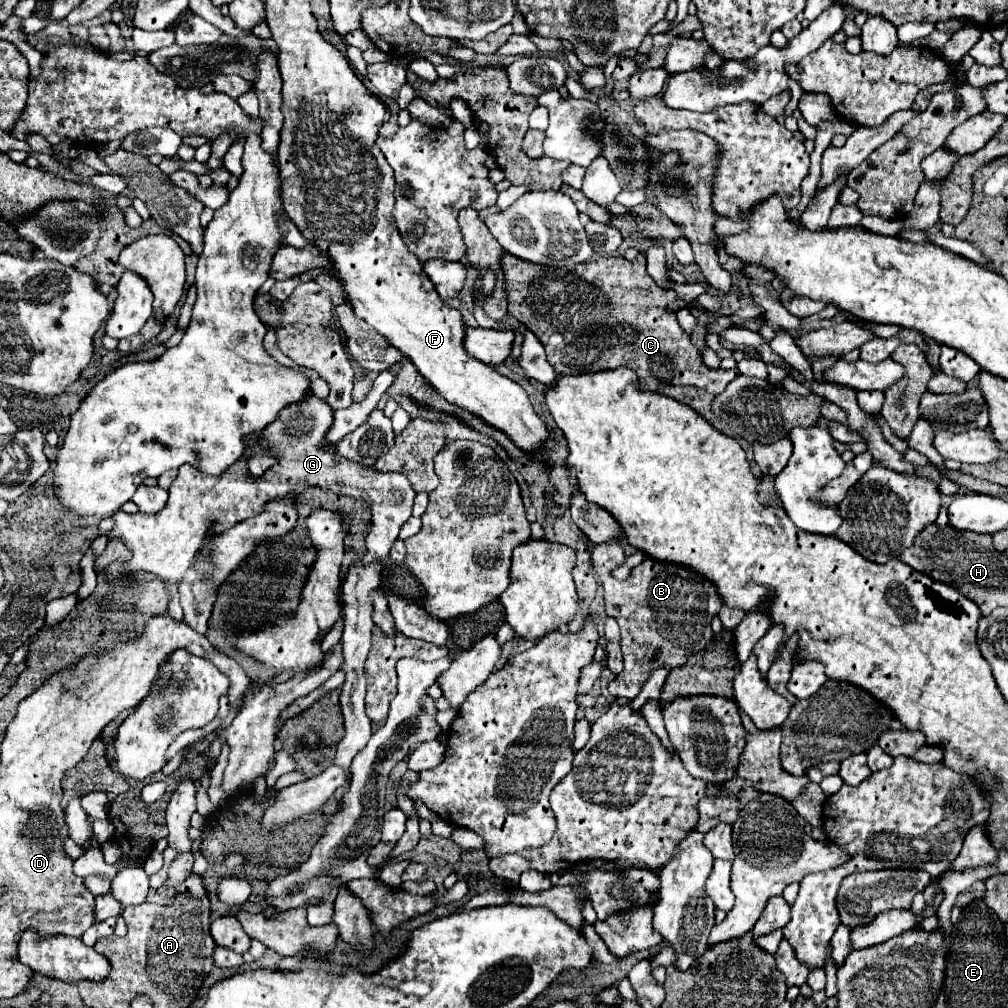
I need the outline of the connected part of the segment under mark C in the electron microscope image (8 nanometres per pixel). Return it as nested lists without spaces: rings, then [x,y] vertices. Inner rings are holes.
[[[503,251],[501,255],[501,273],[503,273],[503,279],[505,279],[505,291],[507,291],[507,311],[519,319],[529,331],[533,331],[537,335],[537,339],[545,345],[547,349],[547,355],[549,355],[549,363],[553,365],[553,369],[557,373],[563,373],[563,375],[583,375],[583,373],[589,373],[589,371],[605,371],[605,369],[615,369],[619,365],[623,367],[629,367],[637,373],[639,377],[639,383],[643,389],[647,391],[657,391],[661,385],[697,385],[697,387],[705,387],[709,389],[711,393],[721,393],[729,381],[733,381],[737,375],[739,375],[739,369],[709,369],[699,351],[695,349],[695,345],[691,343],[691,337],[679,327],[675,315],[669,315],[665,311],[665,307],[677,299],[677,293],[675,291],[665,291],[661,289],[651,277],[649,273],[645,271],[645,255],[641,253],[635,261],[627,261],[625,257],[605,257],[605,255],[599,255],[597,261],[587,261],[587,263],[579,263],[579,265],[573,265],[571,269],[551,269],[551,267],[545,267],[545,265],[535,265],[535,263],[529,263],[529,261],[523,261],[507,251]]]

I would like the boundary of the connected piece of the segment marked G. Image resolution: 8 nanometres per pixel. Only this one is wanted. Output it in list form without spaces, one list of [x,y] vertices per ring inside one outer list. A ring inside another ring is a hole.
[[[315,393],[313,395],[305,395],[299,403],[291,403],[289,407],[281,409],[279,417],[271,425],[267,425],[265,431],[259,433],[259,439],[253,439],[253,441],[261,441],[263,449],[269,449],[269,453],[273,453],[277,457],[277,463],[273,467],[269,467],[261,477],[251,477],[249,475],[245,457],[239,459],[233,467],[229,467],[227,471],[223,471],[223,475],[217,475],[217,477],[215,475],[207,475],[207,473],[203,473],[203,471],[199,471],[199,469],[195,469],[191,465],[185,465],[185,467],[179,467],[179,475],[177,475],[177,479],[169,487],[169,501],[165,503],[165,507],[159,513],[147,515],[147,513],[139,511],[135,515],[129,515],[125,511],[115,511],[111,515],[111,519],[115,521],[115,525],[111,529],[111,537],[123,539],[125,547],[135,557],[135,567],[141,569],[141,571],[155,573],[167,585],[167,591],[169,591],[169,615],[173,615],[173,619],[181,619],[183,617],[183,609],[181,609],[181,603],[179,603],[181,601],[179,583],[183,579],[183,573],[193,563],[193,559],[195,559],[195,555],[197,555],[205,535],[209,533],[211,523],[215,523],[215,531],[231,529],[235,523],[245,521],[245,519],[255,517],[257,513],[261,513],[263,505],[267,501],[277,499],[277,497],[285,497],[293,489],[297,493],[301,493],[305,487],[317,485],[317,487],[325,487],[325,489],[331,489],[331,491],[337,491],[337,493],[343,493],[343,495],[349,495],[349,497],[365,499],[371,505],[371,523],[373,523],[373,527],[371,527],[371,531],[367,535],[365,563],[379,561],[383,565],[389,565],[389,549],[391,549],[393,541],[399,535],[399,527],[411,517],[415,491],[409,485],[407,477],[397,473],[397,471],[385,471],[383,473],[383,471],[377,471],[373,467],[353,463],[351,459],[335,461],[335,457],[337,457],[335,445],[333,447],[325,447],[325,437],[327,437],[327,431],[329,431],[329,423],[333,423],[333,409],[323,399],[319,399]]]

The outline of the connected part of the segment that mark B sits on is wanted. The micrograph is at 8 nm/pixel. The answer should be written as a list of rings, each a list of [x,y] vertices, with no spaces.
[[[619,539],[595,545],[593,567],[605,589],[605,611],[619,621],[621,649],[623,653],[641,653],[641,663],[625,663],[623,673],[607,685],[607,691],[615,699],[633,701],[653,669],[659,665],[679,667],[689,655],[707,647],[713,637],[711,617],[719,613],[723,603],[717,587],[689,567],[647,557],[641,563],[641,575],[629,575],[625,581],[619,581],[611,573],[623,563],[625,553]]]

